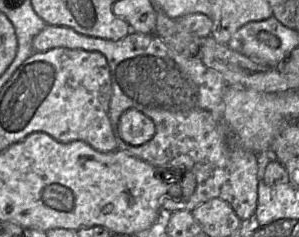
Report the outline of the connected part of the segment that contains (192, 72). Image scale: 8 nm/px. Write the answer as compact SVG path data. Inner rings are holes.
M47 25L33 41L34 52L46 52L54 48L99 52L107 60L112 82L112 95L109 104L109 119L118 149L155 168L181 168L191 171L196 177L196 189L187 200L165 193L161 206L170 210L192 211L195 207L212 198L220 198L232 206L243 221L255 214L258 205L258 161L255 153L244 148L235 132L223 119L223 93L227 86L222 75L205 66L200 59L191 59L171 50L155 33L130 32L118 41L94 38L77 33L71 28ZM128 109L136 109L152 119L155 125L154 136L146 143L133 146L126 143L119 134L119 120Z

